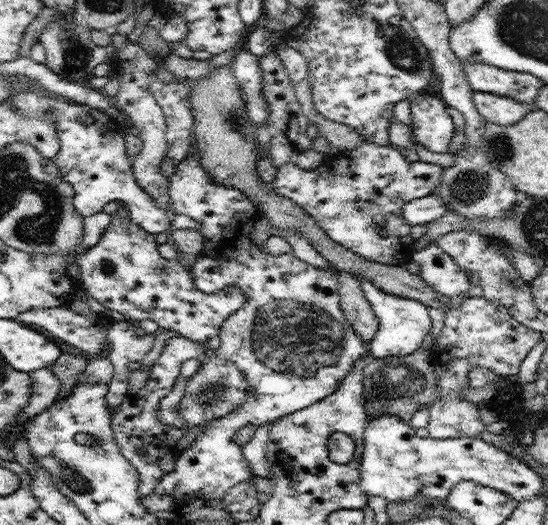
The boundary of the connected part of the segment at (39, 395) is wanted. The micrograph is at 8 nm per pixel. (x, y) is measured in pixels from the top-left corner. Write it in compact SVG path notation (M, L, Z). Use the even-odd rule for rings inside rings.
M49 367L38 369L30 373L31 378L31 397L29 398L26 408L19 414L17 420L20 420L21 416L24 418L31 418L44 412L54 401L57 400L59 388L61 386L57 376L51 371Z

